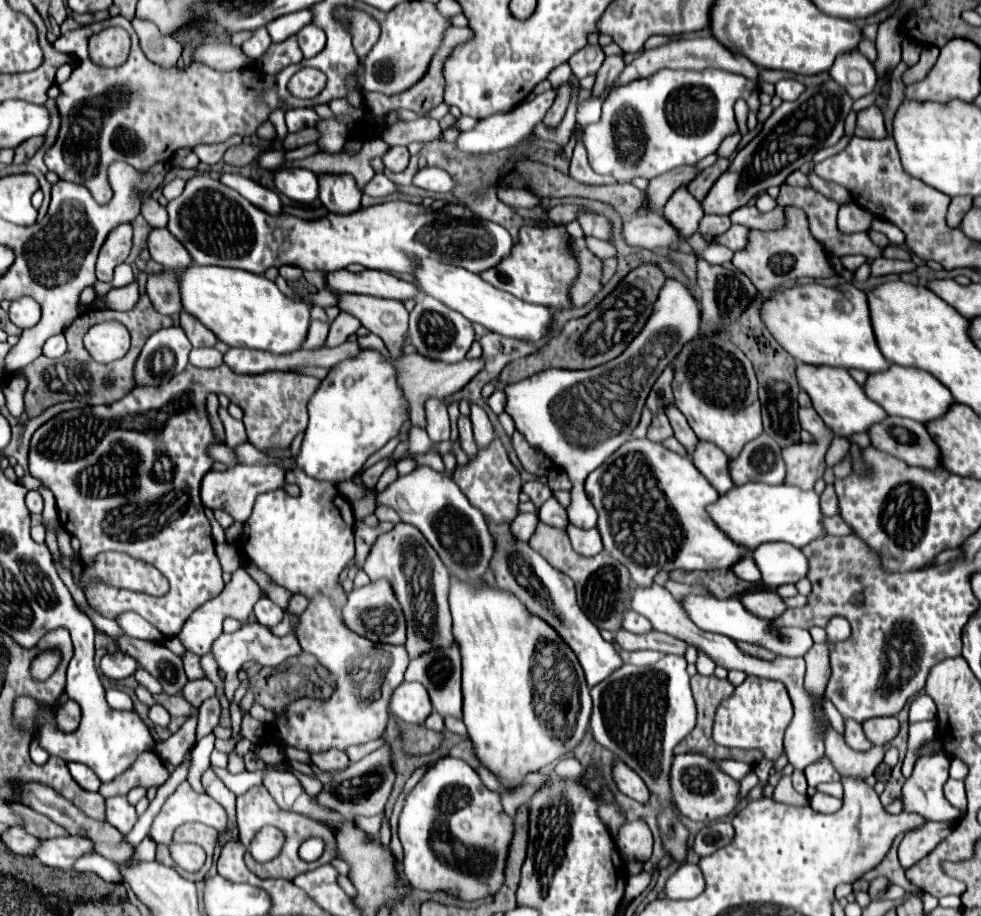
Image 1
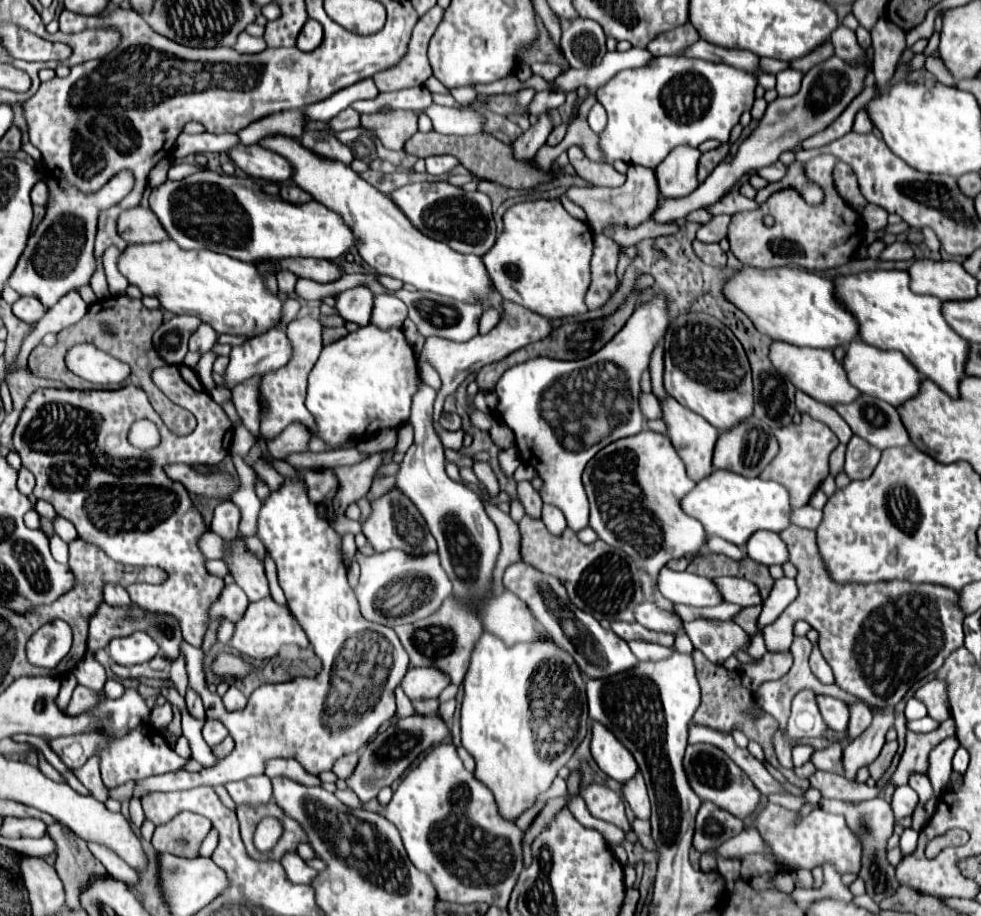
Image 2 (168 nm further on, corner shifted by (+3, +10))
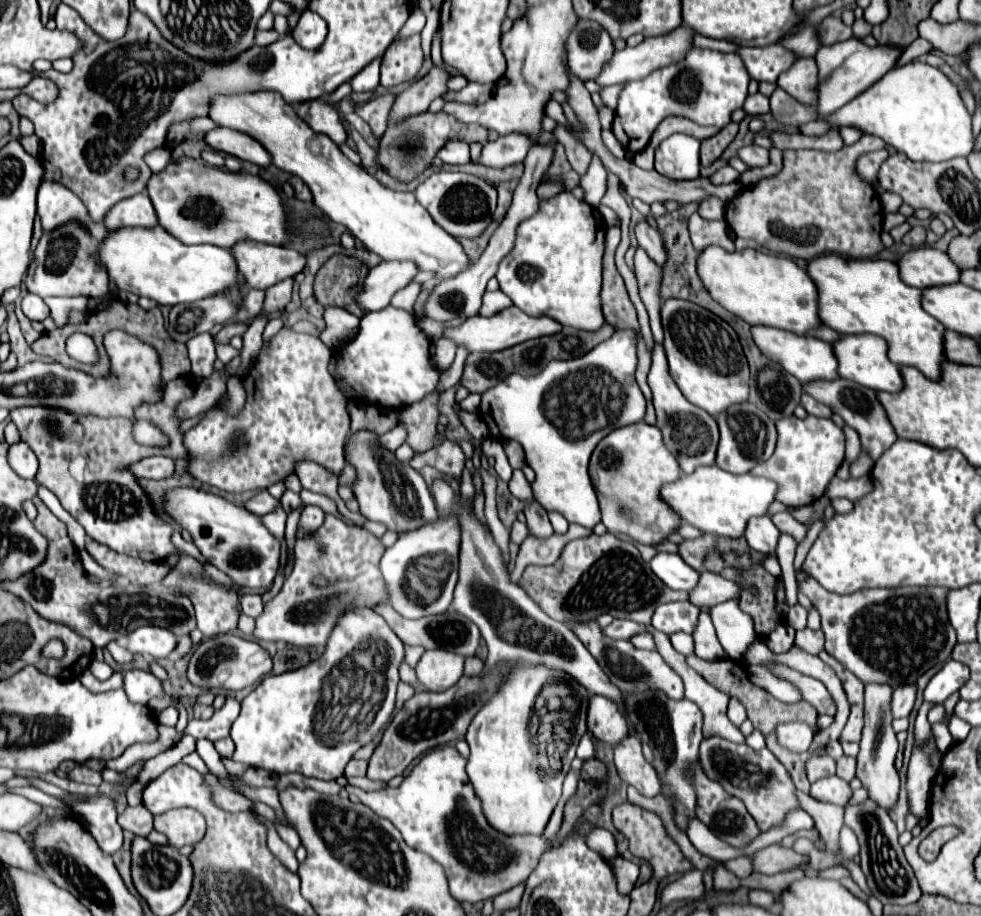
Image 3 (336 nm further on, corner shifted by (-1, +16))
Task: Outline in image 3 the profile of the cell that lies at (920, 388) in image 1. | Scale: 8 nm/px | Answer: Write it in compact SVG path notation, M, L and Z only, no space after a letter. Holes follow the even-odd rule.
M853 334L853 336L841 336L839 342L833 344L835 356L839 360L839 374L841 378L853 380L857 384L863 384L867 388L873 388L877 392L899 392L905 386L901 366L891 362L887 356L887 342L873 334Z

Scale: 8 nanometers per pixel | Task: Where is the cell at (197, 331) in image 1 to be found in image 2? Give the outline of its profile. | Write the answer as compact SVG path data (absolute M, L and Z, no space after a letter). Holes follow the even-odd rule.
M201 324L199 330L195 330L189 340L189 350L205 354L215 346L215 342L217 342L217 332L209 324Z

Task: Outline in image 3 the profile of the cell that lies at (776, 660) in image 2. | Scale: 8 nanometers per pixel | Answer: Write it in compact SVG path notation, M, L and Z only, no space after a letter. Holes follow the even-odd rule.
M805 628L803 632L797 632L795 636L795 646L807 654L819 654L823 650L823 632L821 630L809 630Z

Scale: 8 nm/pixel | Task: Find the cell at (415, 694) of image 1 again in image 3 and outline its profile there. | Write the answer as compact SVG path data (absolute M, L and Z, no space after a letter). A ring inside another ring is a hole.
M427 650L415 666L417 680L431 692L453 686L463 674L463 656L447 650Z

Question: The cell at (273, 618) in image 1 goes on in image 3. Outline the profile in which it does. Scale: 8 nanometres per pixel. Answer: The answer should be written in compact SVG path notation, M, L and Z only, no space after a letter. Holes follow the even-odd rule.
M179 488L167 492L165 508L185 530L191 532L195 546L213 566L231 576L239 586L265 588L273 582L281 560L281 544L267 532L259 518L245 508L239 508L221 496L205 490Z

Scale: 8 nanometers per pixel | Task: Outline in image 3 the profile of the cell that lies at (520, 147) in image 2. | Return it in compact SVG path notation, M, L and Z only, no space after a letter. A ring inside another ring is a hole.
M513 132L507 136L499 136L495 142L487 142L483 146L479 162L493 168L513 166L525 160L529 148L533 146L533 138L521 132Z

